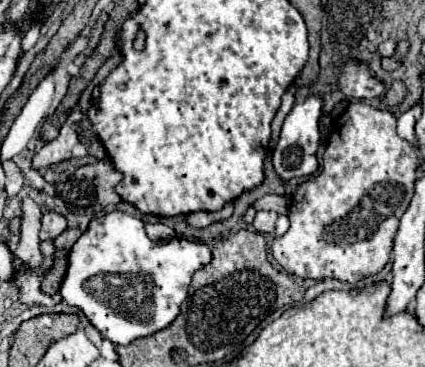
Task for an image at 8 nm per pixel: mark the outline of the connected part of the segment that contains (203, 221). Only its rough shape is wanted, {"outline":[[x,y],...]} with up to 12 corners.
{"outline":[[232,202],[220,212],[194,212],[184,220],[192,228],[208,228],[232,216]]}

